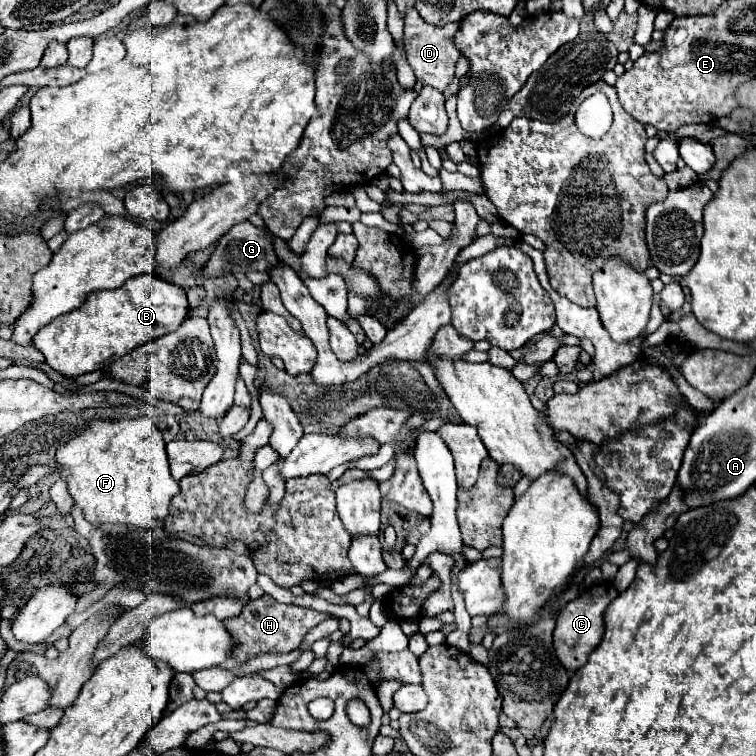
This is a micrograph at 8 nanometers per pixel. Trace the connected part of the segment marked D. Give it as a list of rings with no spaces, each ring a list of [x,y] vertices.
[[[409,9],[409,13],[405,15],[405,37],[403,37],[403,41],[405,41],[405,51],[407,51],[407,63],[415,71],[417,81],[421,81],[423,85],[429,85],[441,93],[455,79],[455,63],[461,55],[457,45],[453,45],[455,31],[457,31],[455,23],[447,23],[443,27],[429,25],[415,9]]]

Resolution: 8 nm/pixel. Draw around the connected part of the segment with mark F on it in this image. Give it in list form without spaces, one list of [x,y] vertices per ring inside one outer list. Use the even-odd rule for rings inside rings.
[[[95,419],[79,437],[57,449],[55,461],[63,467],[69,493],[89,523],[164,529],[167,509],[171,497],[179,493],[179,483],[169,473],[163,435],[149,419]]]

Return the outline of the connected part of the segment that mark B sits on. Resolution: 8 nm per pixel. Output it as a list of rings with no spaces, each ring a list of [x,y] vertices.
[[[153,273],[137,275],[113,291],[97,291],[87,297],[83,307],[57,317],[37,331],[33,345],[45,355],[45,363],[67,377],[79,377],[95,369],[105,369],[111,361],[147,341],[175,331],[187,317],[187,297],[181,287],[167,283]]]

